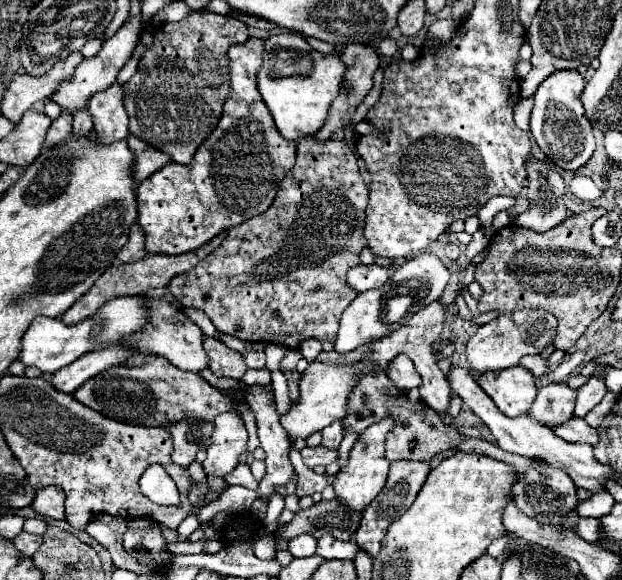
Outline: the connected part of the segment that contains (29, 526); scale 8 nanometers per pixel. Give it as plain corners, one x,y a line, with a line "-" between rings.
41,517
35,519
25,519
25,531
27,533
35,533
35,535
43,535
47,529
47,523

